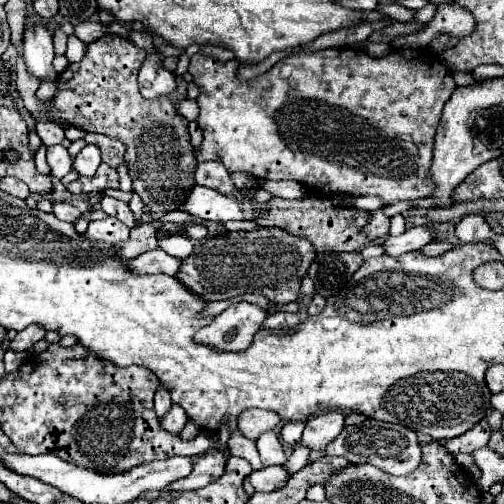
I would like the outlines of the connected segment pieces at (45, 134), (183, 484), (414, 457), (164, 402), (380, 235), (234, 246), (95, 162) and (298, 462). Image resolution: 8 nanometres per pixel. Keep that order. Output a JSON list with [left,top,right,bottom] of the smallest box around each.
[[37,121,65,147],[137,451,227,503],[327,421,421,475],[155,387,171,419],[359,211,389,241],[175,227,315,303],[73,145,101,177],[285,443,309,473]]

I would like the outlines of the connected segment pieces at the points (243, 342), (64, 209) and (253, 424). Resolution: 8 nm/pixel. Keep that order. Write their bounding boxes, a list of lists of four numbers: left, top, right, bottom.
[[195,301,265,351],[53,203,81,223],[239,409,279,439]]

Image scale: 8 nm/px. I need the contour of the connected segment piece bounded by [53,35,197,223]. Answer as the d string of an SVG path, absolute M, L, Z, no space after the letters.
M103 35L101 39L87 45L87 51L79 63L71 63L59 77L57 77L57 95L53 99L53 115L63 119L83 131L103 133L107 137L119 139L125 147L125 165L133 179L133 191L145 203L145 209L151 217L151 223L159 223L167 213L177 211L191 187L195 185L195 149L189 143L187 119L183 119L175 109L175 97L157 97L145 99L137 89L137 73L145 61L145 51L133 45L129 39L121 39L117 35Z

